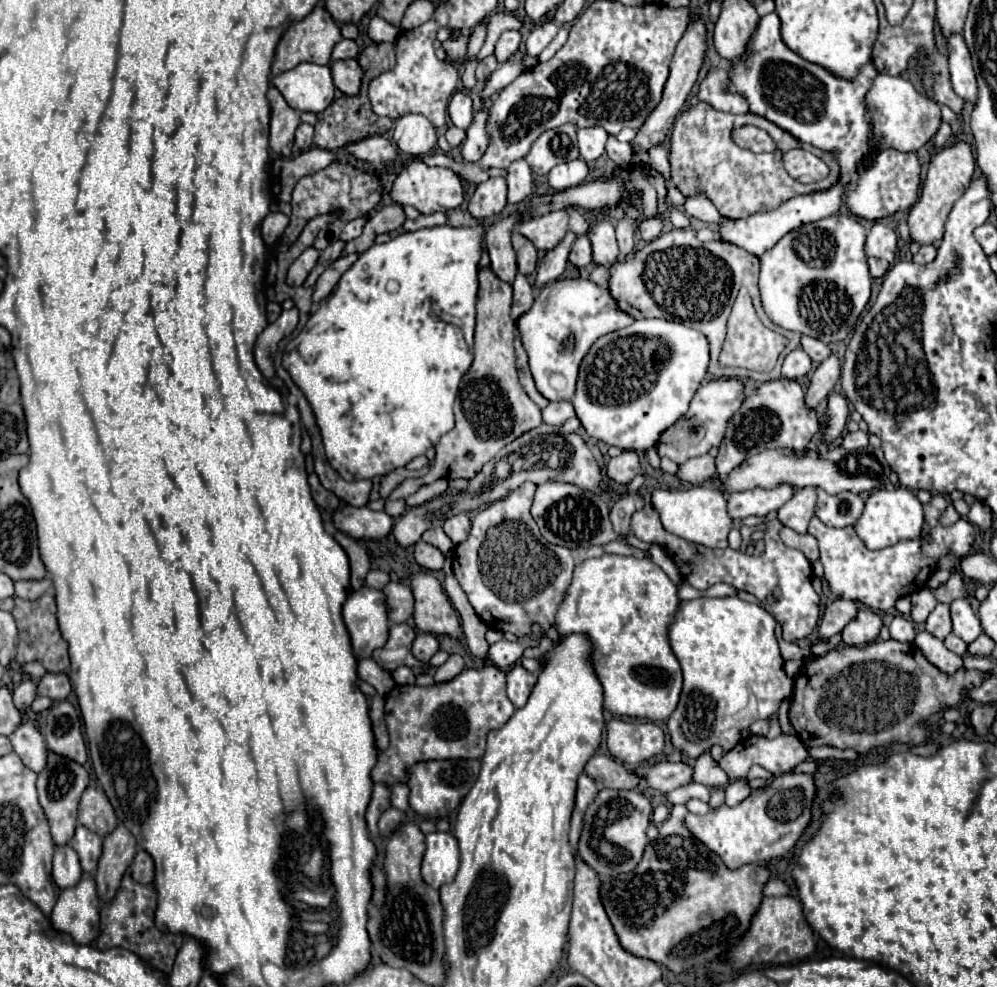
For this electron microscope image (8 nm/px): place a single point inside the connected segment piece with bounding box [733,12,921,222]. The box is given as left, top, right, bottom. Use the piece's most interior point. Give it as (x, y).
(779, 85)

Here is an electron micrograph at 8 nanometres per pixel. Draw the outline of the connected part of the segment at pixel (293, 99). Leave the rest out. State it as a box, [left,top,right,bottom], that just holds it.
[273,62,335,112]

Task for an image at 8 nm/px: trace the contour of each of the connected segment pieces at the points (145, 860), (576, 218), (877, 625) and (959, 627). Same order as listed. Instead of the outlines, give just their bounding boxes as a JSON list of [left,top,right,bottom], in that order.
[[131,850,153,884],[567,208,589,236],[843,610,883,646],[949,598,981,644]]

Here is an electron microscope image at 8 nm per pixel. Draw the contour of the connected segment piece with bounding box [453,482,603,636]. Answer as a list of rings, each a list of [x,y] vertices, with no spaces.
[[[523,482],[507,498],[497,500],[487,510],[475,514],[471,534],[457,546],[453,558],[453,574],[477,616],[489,628],[513,632],[515,636],[529,634],[531,624],[535,622],[549,628],[573,582],[575,566],[603,554],[601,546],[563,548],[547,544],[531,518],[535,488],[533,482]]]

